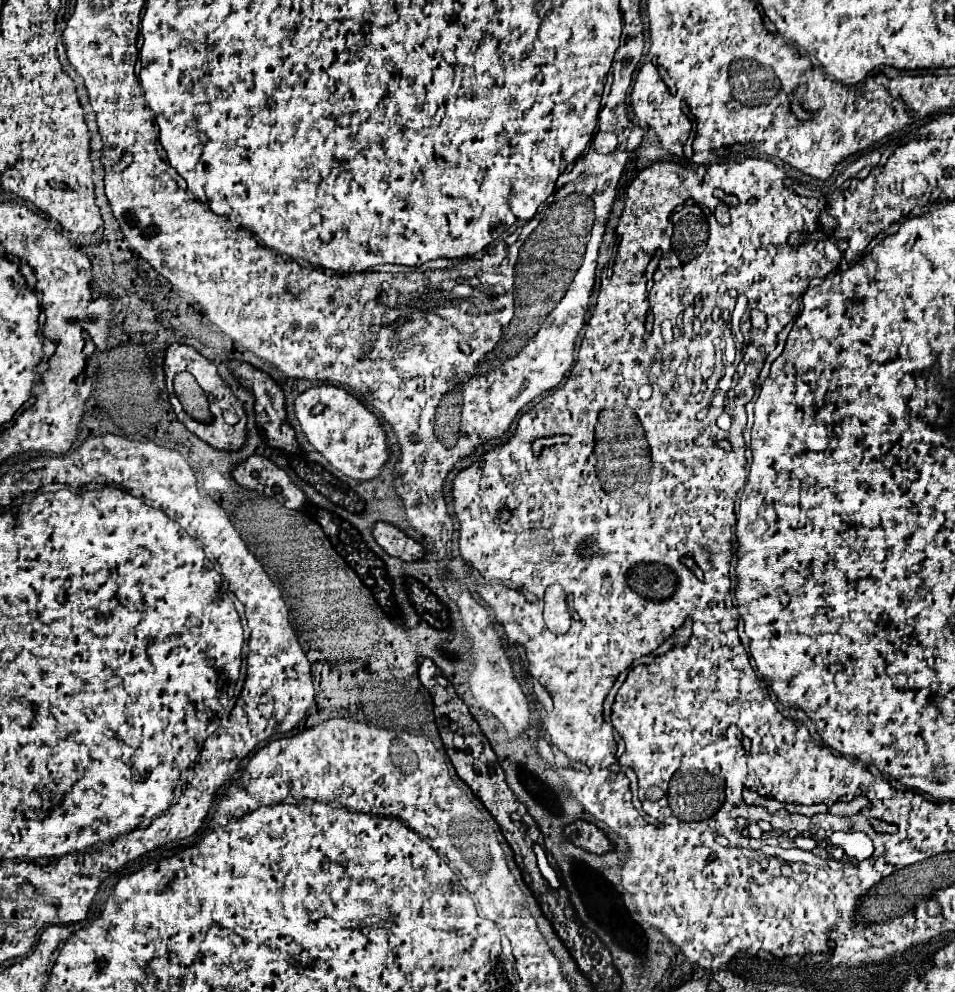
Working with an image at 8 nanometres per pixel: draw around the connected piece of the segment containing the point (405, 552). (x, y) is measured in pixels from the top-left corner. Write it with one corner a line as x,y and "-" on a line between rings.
378,521
372,527
372,535
376,543
392,557
398,557
402,561
416,561
420,555
424,555
424,549
418,541
408,537
404,531
394,527
392,523
382,523

